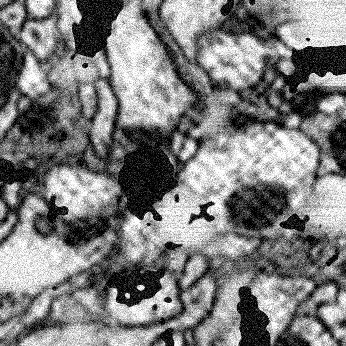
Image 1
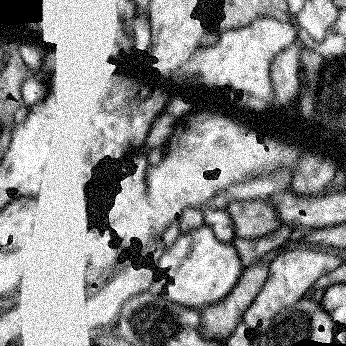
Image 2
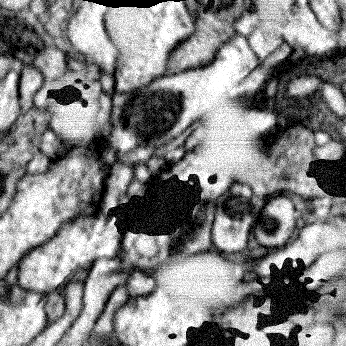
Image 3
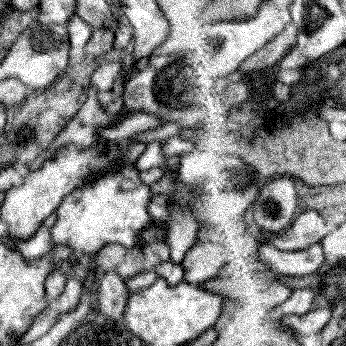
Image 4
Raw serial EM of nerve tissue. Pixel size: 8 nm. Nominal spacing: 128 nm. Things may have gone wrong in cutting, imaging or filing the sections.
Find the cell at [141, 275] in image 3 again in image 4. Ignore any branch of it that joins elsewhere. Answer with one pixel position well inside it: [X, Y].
[142, 281]

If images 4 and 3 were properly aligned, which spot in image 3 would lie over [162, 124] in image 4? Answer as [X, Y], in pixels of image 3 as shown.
[124, 159]

